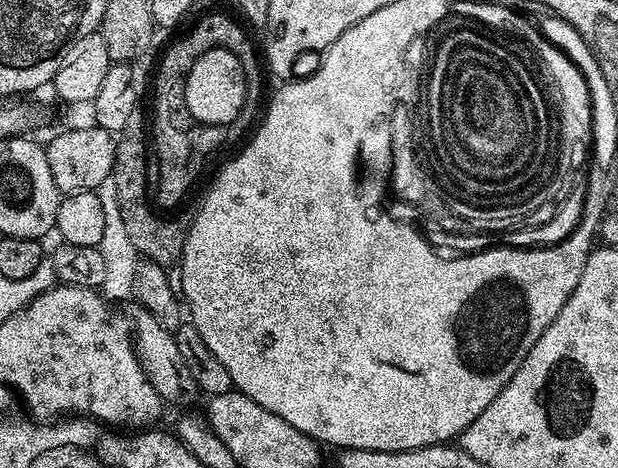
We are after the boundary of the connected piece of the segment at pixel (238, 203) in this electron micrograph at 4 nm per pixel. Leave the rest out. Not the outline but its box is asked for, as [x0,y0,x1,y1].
[178,45,598,451]

